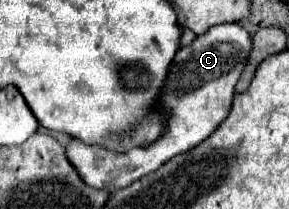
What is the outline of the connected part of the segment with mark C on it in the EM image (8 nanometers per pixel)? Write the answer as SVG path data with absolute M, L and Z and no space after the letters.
M233 22L209 28L189 46L179 48L169 66L167 80L155 104L155 112L159 116L163 116L165 112L165 128L155 142L125 152L113 152L103 144L87 146L77 138L71 138L65 148L67 160L73 164L73 168L87 186L101 190L121 190L135 180L155 172L173 156L193 150L225 120L235 94L235 84L247 64L249 50L251 38L243 30L243 26Z

